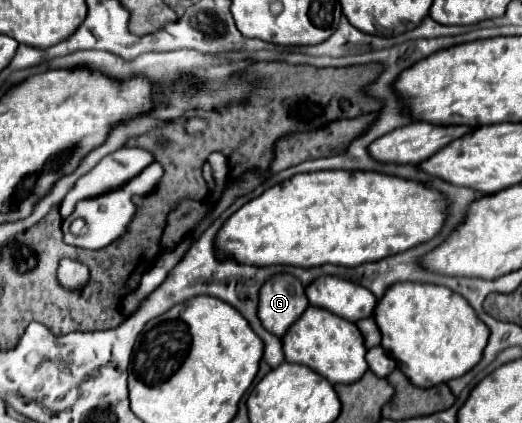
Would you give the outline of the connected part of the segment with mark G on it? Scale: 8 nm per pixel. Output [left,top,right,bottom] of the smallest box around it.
[259,274,309,338]

